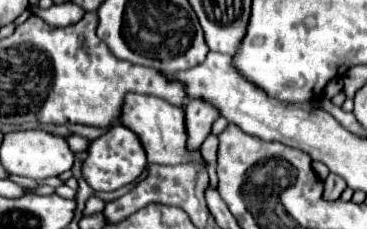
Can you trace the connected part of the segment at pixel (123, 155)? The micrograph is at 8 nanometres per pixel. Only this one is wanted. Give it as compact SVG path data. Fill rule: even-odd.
M116 124L112 126L104 136L96 138L88 146L88 158L82 166L84 180L96 190L96 192L114 192L138 178L146 168L146 154L144 148L134 132L130 132L126 126Z

